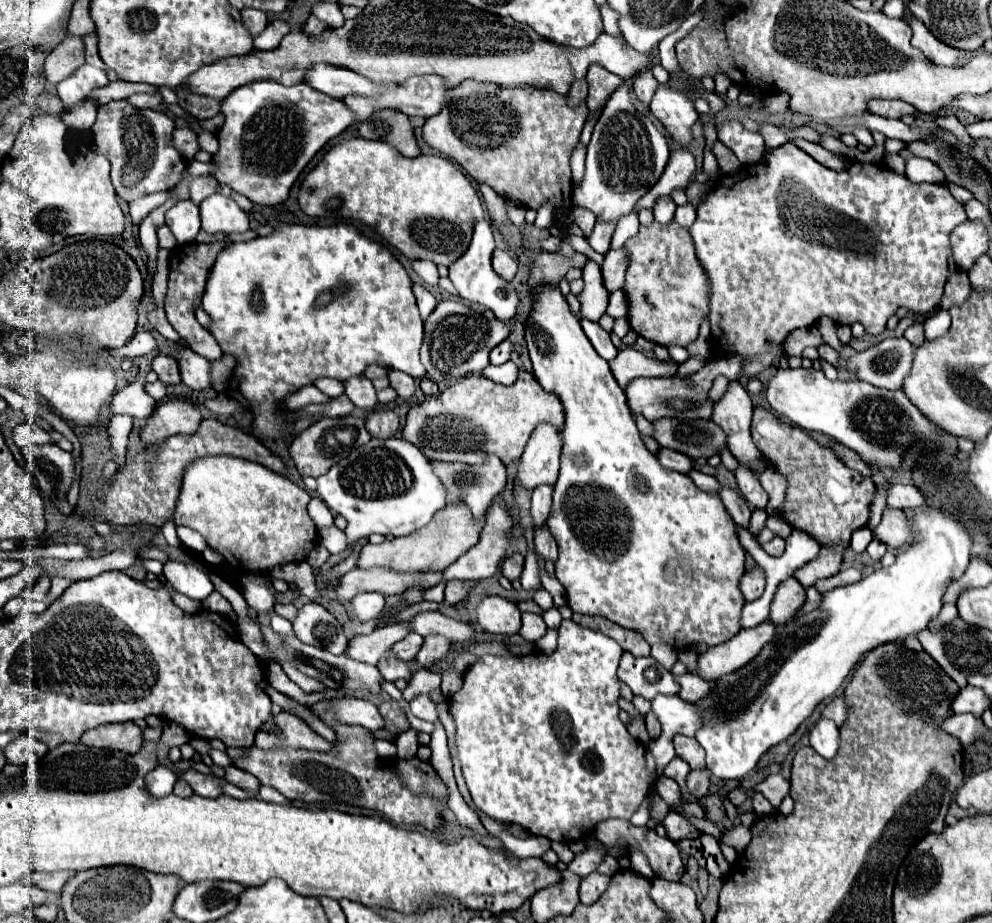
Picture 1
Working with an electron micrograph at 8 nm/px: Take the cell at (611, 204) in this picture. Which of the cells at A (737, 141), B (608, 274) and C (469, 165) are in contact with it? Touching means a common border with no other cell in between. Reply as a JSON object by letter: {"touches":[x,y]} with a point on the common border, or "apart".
{"A":"apart","B":"apart","C":{"touches":[570,195]}}

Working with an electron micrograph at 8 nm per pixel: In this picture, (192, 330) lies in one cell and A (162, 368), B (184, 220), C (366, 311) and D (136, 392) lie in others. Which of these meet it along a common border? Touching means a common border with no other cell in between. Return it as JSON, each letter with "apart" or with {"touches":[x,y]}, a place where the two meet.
{"A":"apart","B":{"touches":[186,243]},"C":{"touches":[210,271]},"D":"apart"}

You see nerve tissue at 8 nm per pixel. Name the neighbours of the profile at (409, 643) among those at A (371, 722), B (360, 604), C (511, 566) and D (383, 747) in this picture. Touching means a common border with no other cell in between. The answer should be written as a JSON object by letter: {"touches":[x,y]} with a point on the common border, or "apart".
{"A":"apart","B":"apart","C":"apart","D":"apart"}

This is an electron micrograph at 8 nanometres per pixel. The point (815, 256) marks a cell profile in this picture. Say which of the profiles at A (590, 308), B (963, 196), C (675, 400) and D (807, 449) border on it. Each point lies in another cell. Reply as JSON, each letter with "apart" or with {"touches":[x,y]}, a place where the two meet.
{"A":"apart","B":{"touches":[952,194]},"C":{"touches":[740,356]},"D":"apart"}

